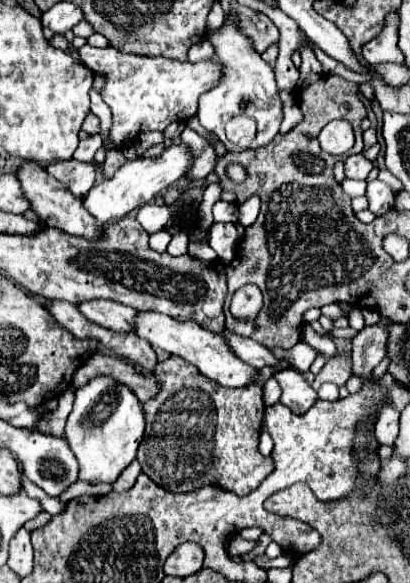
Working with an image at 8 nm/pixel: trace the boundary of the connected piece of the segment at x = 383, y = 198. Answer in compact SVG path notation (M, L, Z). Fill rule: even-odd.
M378 179L368 181L366 197L370 201L370 211L374 211L374 213L382 213L382 211L386 211L386 209L390 209L394 205L392 189L386 183L378 181Z

